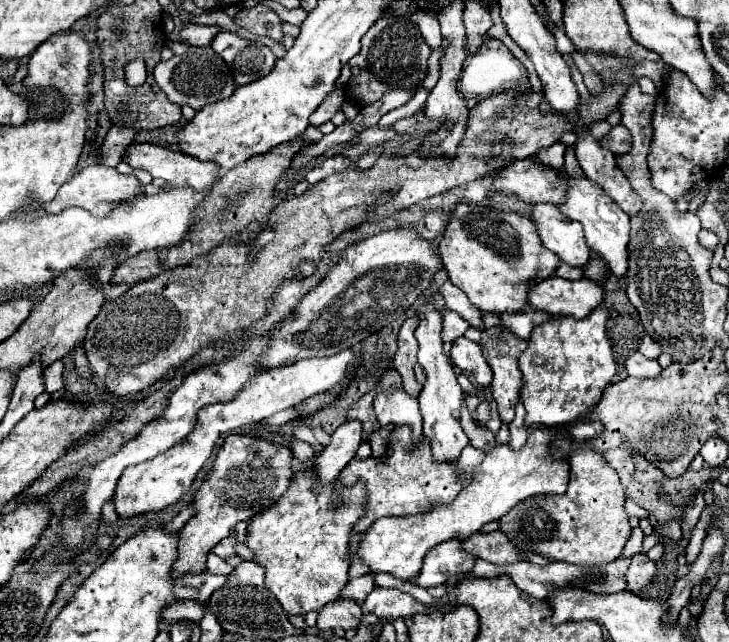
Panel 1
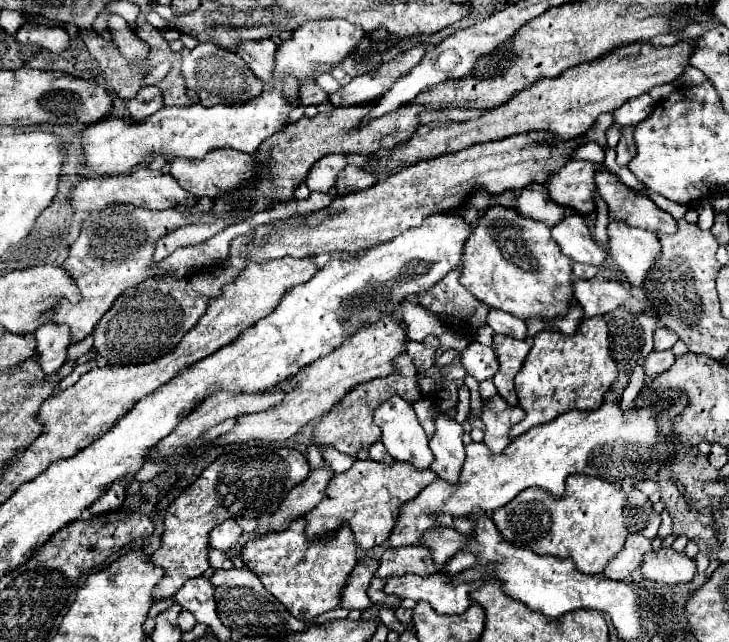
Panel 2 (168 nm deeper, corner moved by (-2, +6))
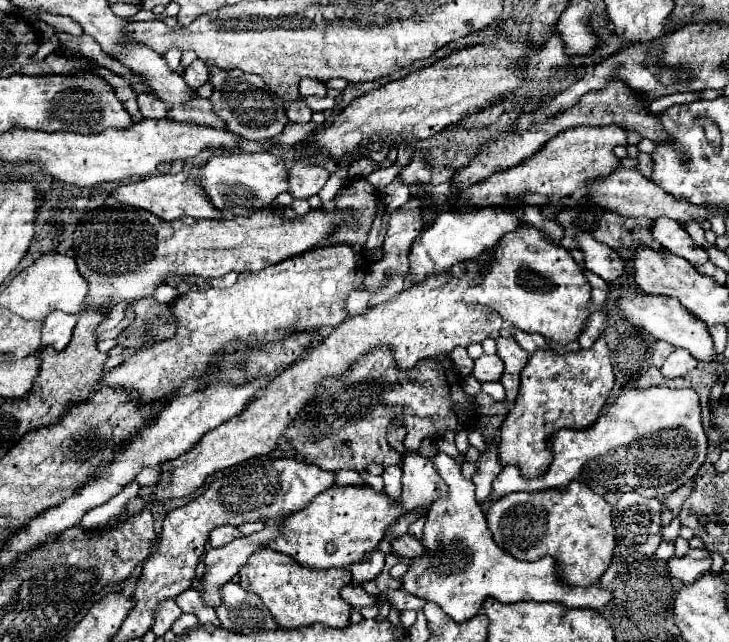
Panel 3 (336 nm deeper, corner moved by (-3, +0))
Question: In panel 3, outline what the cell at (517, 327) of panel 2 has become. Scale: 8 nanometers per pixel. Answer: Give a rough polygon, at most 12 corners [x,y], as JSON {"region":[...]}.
{"region":[[515,331],[513,339],[533,353],[537,347],[549,349],[547,341],[537,333]]}

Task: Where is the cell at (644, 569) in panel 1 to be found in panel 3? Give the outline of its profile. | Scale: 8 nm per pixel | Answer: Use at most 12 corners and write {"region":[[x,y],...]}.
{"region":[[689,549],[667,561],[669,575],[685,585],[711,571],[707,549]]}

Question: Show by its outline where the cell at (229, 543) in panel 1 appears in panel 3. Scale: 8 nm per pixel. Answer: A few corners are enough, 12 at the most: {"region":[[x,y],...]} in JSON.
{"region":[[231,525],[211,531],[211,547],[225,547],[241,537],[241,531]]}

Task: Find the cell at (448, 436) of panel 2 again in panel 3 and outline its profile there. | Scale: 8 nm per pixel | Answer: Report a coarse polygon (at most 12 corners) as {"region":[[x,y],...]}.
{"region":[[461,465],[425,523],[403,589],[461,623],[487,597],[605,609],[553,557],[517,561],[491,537]]}

